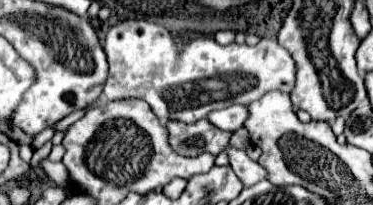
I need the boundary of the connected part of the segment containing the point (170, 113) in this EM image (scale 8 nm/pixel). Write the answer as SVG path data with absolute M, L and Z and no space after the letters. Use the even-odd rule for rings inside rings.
M127 19L117 25L113 25L107 33L107 39L103 43L103 49L107 53L109 61L109 79L103 89L103 97L107 101L115 99L129 99L137 97L149 103L151 111L159 117L159 121L165 125L167 121L199 121L205 119L207 113L215 109L229 107L233 103L249 105L251 101L263 97L269 91L285 91L289 93L295 85L295 63L285 47L281 47L275 39L261 39L257 45L219 45L213 37L197 37L187 43L183 49L181 43L175 43L169 31L163 25L149 23L143 19Z

